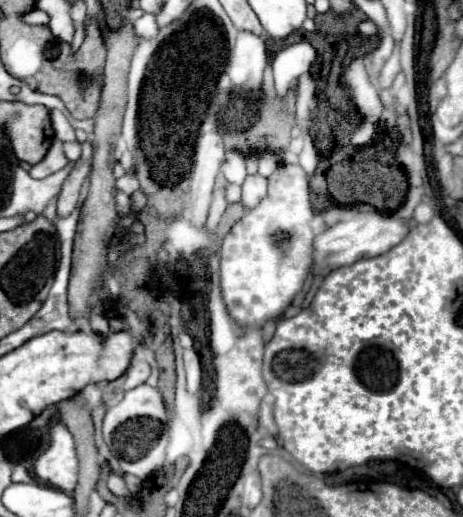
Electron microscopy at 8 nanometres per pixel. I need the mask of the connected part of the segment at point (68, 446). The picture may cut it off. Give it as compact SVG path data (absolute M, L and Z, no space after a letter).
M52 419L48 427L48 445L34 459L34 477L58 491L72 493L78 483L78 457L74 449L74 437L60 419Z

